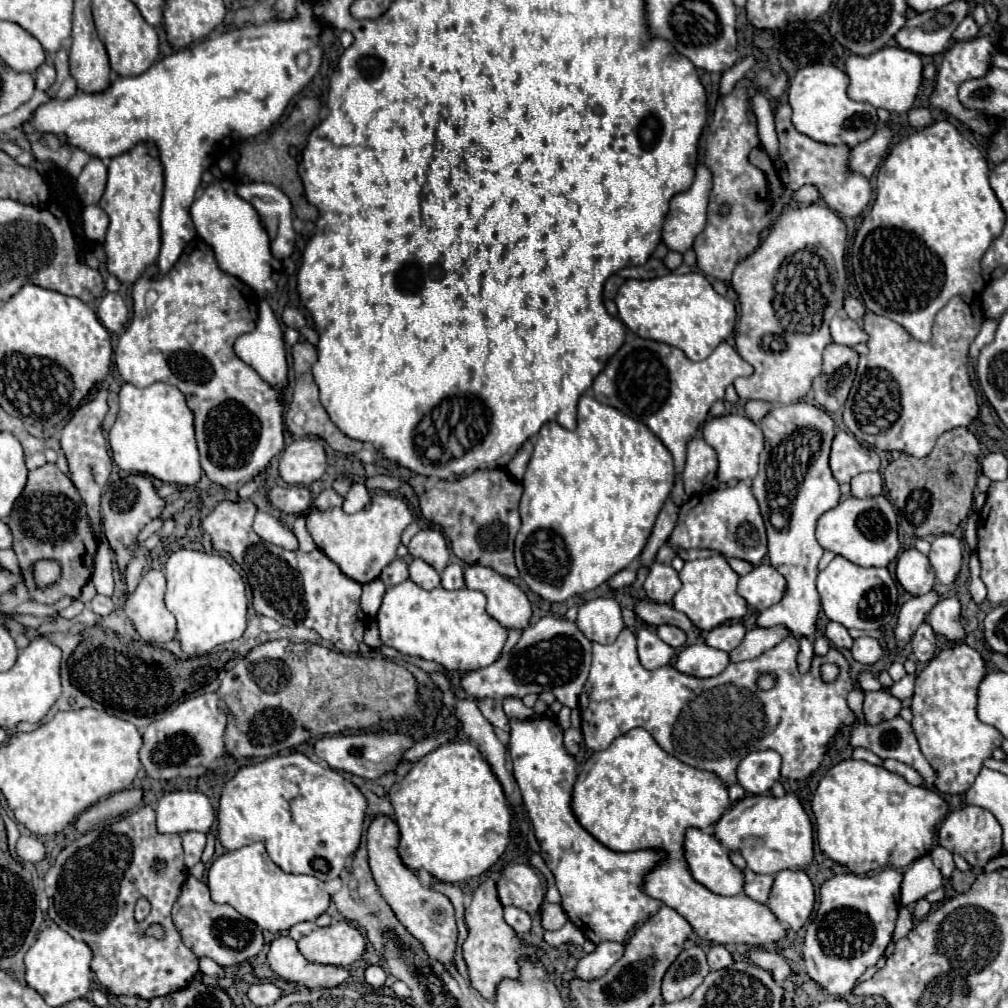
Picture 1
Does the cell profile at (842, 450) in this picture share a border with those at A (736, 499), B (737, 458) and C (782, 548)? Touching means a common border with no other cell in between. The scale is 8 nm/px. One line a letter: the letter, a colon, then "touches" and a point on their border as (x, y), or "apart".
A: apart
B: apart
C: touches (829, 460)

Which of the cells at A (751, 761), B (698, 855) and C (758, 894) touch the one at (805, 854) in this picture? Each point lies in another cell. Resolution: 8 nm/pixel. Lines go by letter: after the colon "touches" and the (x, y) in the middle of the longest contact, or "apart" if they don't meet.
A: touches (758, 794)
B: touches (720, 843)
C: touches (764, 873)

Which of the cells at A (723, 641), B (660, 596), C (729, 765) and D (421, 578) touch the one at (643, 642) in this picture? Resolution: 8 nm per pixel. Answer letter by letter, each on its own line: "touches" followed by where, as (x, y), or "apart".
A: apart
B: apart
C: touches (639, 658)
D: apart

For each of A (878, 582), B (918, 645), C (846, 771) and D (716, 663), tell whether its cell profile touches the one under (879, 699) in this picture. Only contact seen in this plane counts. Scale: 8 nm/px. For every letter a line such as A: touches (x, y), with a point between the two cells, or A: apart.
A: apart
B: apart
C: apart
D: apart

